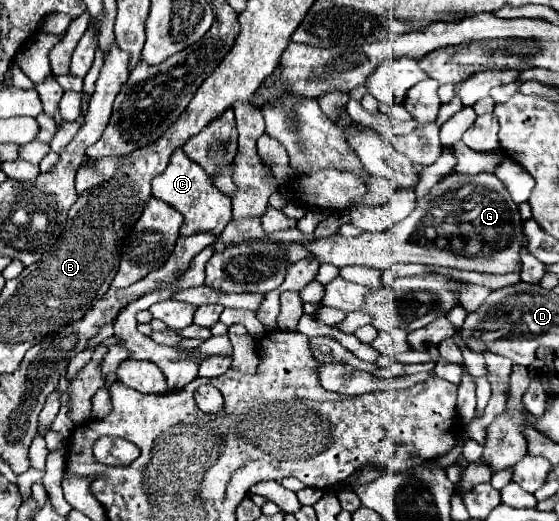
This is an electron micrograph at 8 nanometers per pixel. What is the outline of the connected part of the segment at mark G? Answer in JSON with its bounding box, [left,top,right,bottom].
[292,172,522,274]

